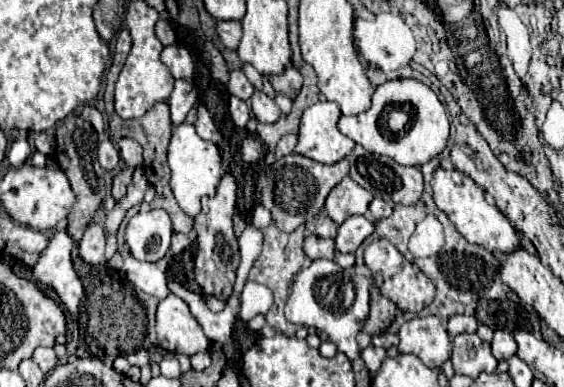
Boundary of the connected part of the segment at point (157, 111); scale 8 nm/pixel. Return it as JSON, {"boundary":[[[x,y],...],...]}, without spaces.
{"boundary":[[[165,102],[155,104],[155,106],[151,108],[151,112],[147,112],[143,118],[125,120],[125,122],[121,124],[121,136],[123,136],[123,138],[135,138],[135,140],[143,146],[145,170],[149,172],[149,180],[151,180],[151,184],[153,184],[155,190],[157,190],[155,200],[151,202],[151,208],[163,208],[163,210],[167,210],[169,216],[171,216],[171,222],[173,222],[173,230],[187,234],[187,232],[193,228],[193,218],[187,216],[187,214],[179,208],[179,204],[177,204],[177,200],[175,200],[175,196],[173,196],[173,192],[171,192],[171,188],[169,188],[171,170],[167,168],[167,144],[171,142],[171,132],[173,132],[173,124],[171,124],[171,116],[169,116],[169,106],[167,106]]]}

